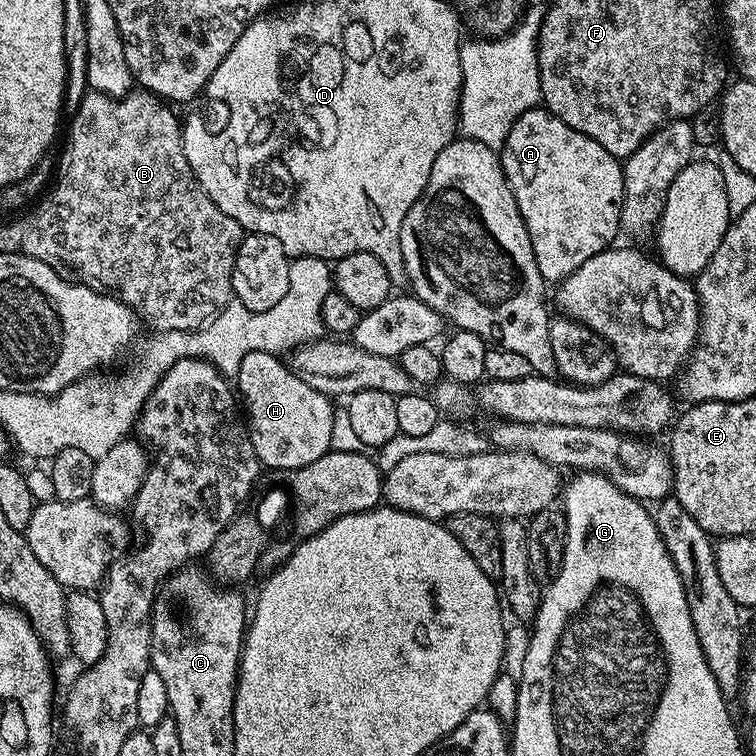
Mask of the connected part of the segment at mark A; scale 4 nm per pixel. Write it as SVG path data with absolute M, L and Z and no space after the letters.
M537 106L526 114L522 114L518 118L518 122L514 122L514 126L510 130L503 148L499 149L498 155L504 176L508 179L510 190L518 202L518 210L522 214L522 222L526 222L526 230L530 234L530 242L534 246L534 262L538 266L538 270L545 282L559 282L566 279L570 274L574 274L574 270L578 270L582 266L582 262L586 262L586 258L594 258L594 254L604 251L605 248L615 241L612 239L615 238L616 232L618 236L618 233L621 231L620 211L624 201L624 169L621 161L617 157L610 155L606 150L602 150L602 146L598 146L598 142L594 142L594 138L574 130L574 126L566 126L566 122L562 122L562 118L558 118L553 112L549 112L543 106Z

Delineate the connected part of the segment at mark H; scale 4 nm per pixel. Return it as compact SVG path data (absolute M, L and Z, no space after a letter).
M251 352L242 358L240 373L234 378L238 389L239 399L242 401L243 411L246 413L246 423L252 434L252 445L258 454L261 465L265 469L277 468L283 474L291 474L302 466L310 466L310 462L318 462L322 454L331 449L330 434L334 431L337 413L332 412L333 401L323 396L314 386L302 382L298 374L292 371L287 363L284 364L279 355L271 352Z

